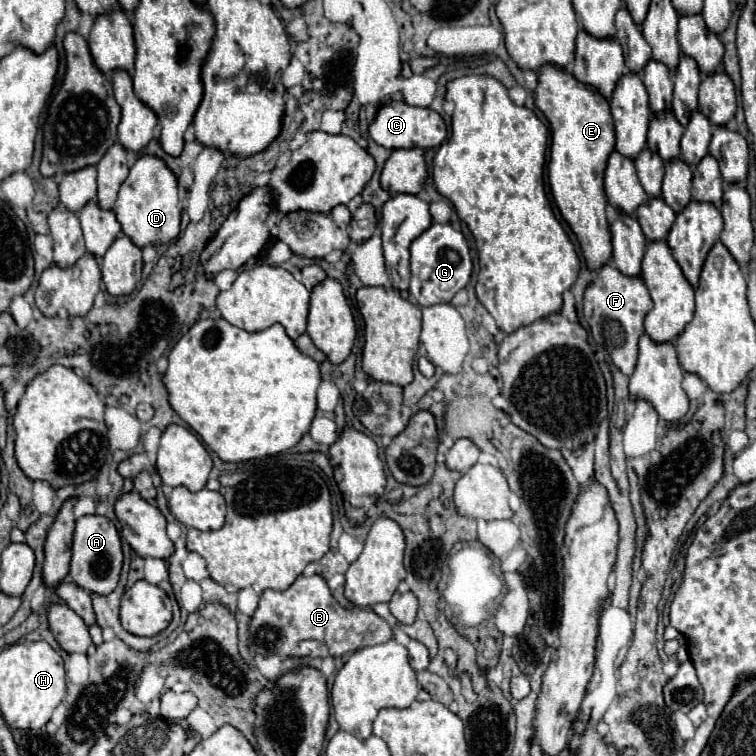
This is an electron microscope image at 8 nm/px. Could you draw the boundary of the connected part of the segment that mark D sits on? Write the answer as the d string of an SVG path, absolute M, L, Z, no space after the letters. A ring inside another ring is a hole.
M152 155L140 157L130 169L128 179L122 183L114 215L122 225L122 233L140 249L156 247L174 241L180 233L180 197L174 173L164 165L162 159Z

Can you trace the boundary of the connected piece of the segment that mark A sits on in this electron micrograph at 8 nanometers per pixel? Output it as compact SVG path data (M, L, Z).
M86 515L76 521L72 537L72 561L70 561L70 579L88 593L110 595L120 579L122 571L122 547L116 525L100 515Z

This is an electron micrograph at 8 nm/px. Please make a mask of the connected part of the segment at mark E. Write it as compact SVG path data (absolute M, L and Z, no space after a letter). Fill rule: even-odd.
M544 65L538 73L536 107L546 115L552 129L548 181L554 201L576 233L588 269L596 271L612 259L612 235L606 221L604 193L604 169L616 145L610 103L592 87L578 83L568 71Z

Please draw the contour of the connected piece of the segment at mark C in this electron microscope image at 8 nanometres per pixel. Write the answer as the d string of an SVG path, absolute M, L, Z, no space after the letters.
M404 101L384 103L378 109L368 131L370 131L370 139L386 149L412 149L412 147L430 149L430 147L438 147L446 139L444 119L436 111L426 107L414 107Z

